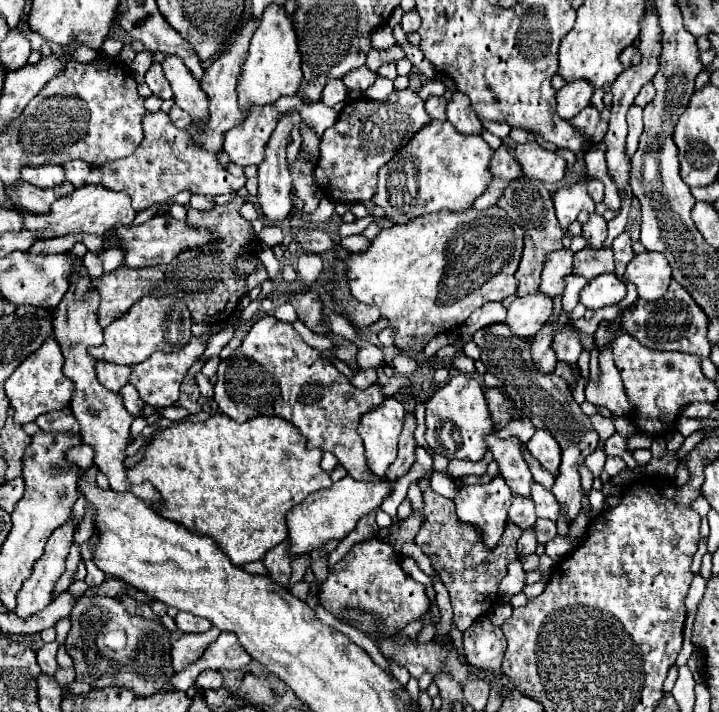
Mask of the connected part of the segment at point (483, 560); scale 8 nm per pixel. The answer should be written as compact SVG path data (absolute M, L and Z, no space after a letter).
M424 478L418 482L422 496L424 496L424 514L426 514L426 524L422 524L420 532L416 534L416 544L422 546L424 554L432 560L434 570L438 572L440 580L450 592L452 600L452 610L454 610L454 624L458 630L468 628L476 618L488 614L492 604L498 598L498 584L506 576L506 568L512 560L516 560L516 544L522 536L522 530L516 528L514 522L506 522L504 534L500 538L500 544L490 550L484 540L482 532L478 532L476 526L466 524L458 520L454 502L436 494L430 486L430 482Z

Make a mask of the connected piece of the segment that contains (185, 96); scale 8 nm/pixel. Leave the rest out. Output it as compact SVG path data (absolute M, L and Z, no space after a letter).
M166 54L162 68L174 90L174 102L182 110L186 110L192 120L204 120L204 116L208 116L208 98L204 96L200 82L188 72L180 56Z

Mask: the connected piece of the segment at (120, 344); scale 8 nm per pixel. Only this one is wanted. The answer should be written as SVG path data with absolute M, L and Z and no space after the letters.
M146 296L138 300L132 306L132 310L128 310L122 318L114 320L110 326L104 328L104 344L98 348L90 348L90 354L96 360L134 366L144 362L156 350L162 352L182 350L192 338L190 326L192 326L192 318L186 304L182 304L182 300L176 300L176 296L166 296L166 298Z

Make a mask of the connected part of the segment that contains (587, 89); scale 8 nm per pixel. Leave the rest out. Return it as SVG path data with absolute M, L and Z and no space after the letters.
M574 80L562 86L556 94L558 116L564 120L572 120L580 110L584 110L590 104L592 94L594 94L594 88L592 84L588 84L588 80Z

